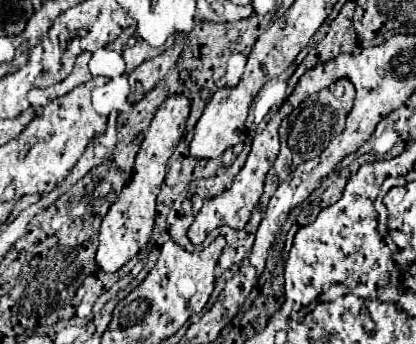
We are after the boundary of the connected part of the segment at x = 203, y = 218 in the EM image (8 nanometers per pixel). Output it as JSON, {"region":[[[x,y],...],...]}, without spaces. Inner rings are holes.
{"region":[[[284,108],[278,110],[278,114],[274,114],[270,118],[270,122],[266,124],[266,128],[262,130],[262,134],[256,134],[254,140],[252,140],[252,150],[248,154],[248,160],[244,164],[244,168],[238,172],[238,176],[234,178],[232,186],[228,190],[224,190],[222,194],[214,196],[214,198],[208,198],[204,200],[204,206],[202,210],[198,212],[198,216],[194,218],[190,230],[188,230],[188,238],[192,244],[202,244],[204,238],[214,230],[214,228],[220,228],[220,226],[230,226],[234,230],[242,230],[246,226],[246,222],[250,220],[250,214],[252,210],[256,208],[260,196],[262,196],[262,188],[264,188],[264,178],[268,174],[268,170],[272,168],[276,156],[278,156],[278,150],[280,150],[280,142],[278,142],[278,126],[284,118]]]}

